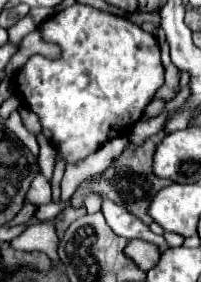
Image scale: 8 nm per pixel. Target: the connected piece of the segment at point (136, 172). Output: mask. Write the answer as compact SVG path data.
M158 132L156 136L148 138L142 146L134 146L134 144L130 142L128 148L124 150L124 154L118 158L118 162L116 162L114 166L110 166L106 172L98 174L98 176L94 176L94 184L90 184L90 190L88 190L88 186L86 186L88 182L84 182L84 184L76 190L76 194L72 196L72 206L82 206L84 196L86 196L88 192L100 192L106 200L124 204L124 206L126 206L132 214L136 214L144 224L150 224L152 218L146 214L146 210L148 210L148 206L150 206L154 194L156 194L160 188L172 184L172 182L166 182L166 180L158 178L158 176L152 172L152 156L154 156L154 150L156 150L156 146L162 142L164 136L166 136L164 132Z

